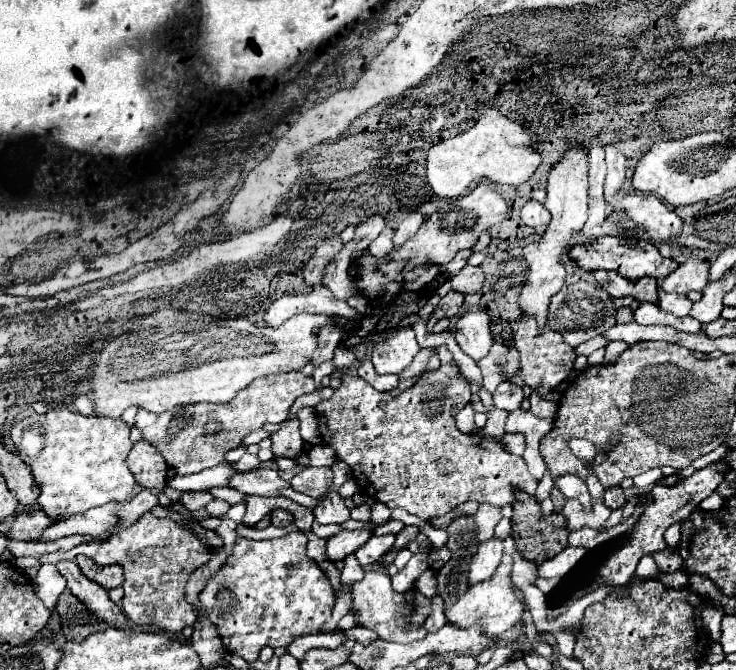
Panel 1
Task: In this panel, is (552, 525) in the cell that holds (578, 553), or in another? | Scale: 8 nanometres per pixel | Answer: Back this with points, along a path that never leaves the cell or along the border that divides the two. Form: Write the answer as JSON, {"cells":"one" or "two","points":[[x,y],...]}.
{"cells":"two","points":[[538,567],[545,560],[555,558],[557,554],[568,548],[568,545]]}

